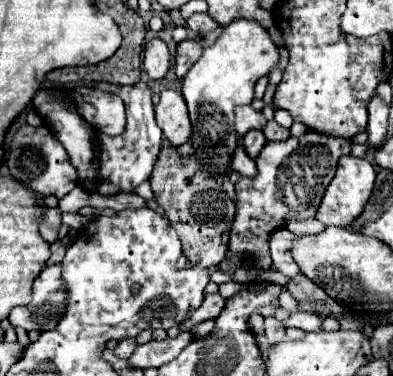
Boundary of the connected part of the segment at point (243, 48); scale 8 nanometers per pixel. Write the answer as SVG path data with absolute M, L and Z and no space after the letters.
M236 20L232 22L232 26L226 26L224 32L220 34L220 38L208 46L204 50L204 54L192 64L192 68L188 70L188 74L182 80L182 96L188 104L188 112L190 112L190 122L192 122L192 146L194 152L190 154L196 162L200 162L200 166L208 168L212 178L216 178L218 182L224 180L224 176L228 176L232 172L230 162L232 162L232 154L238 148L238 134L234 130L234 108L238 104L250 104L254 98L254 84L260 76L266 76L278 62L278 50L276 44L270 40L268 32L250 20Z

